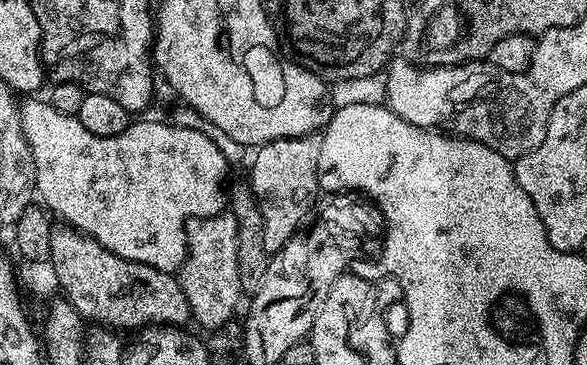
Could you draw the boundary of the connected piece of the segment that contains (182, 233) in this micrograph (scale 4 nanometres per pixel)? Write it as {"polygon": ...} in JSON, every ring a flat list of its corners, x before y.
{"polygon":[[27,97,24,98,27,100,19,103,19,116,21,117,21,129,25,133,25,141,29,145,29,153,33,157,33,169,35,170,33,187,36,192,39,190,39,195,43,198,42,206,52,216,60,215,63,218,60,220,66,226,74,227,77,231,84,231,89,237,93,237,102,247,109,249,109,253,117,253,117,257,144,263,153,269,178,272,187,256,187,221,189,219,208,219,210,215,218,215,224,210,225,188,228,186,227,171,229,172,225,153,221,153,221,149,217,149,217,145,213,145,213,141,209,141,209,137,197,133,197,129,177,127,167,121,164,123,132,122,124,131,113,137,97,137,93,133,89,133,89,129,85,129,85,125,81,125,78,117,57,113,57,109,53,109,51,103,42,98,39,98,40,100,35,98,39,97]]}

